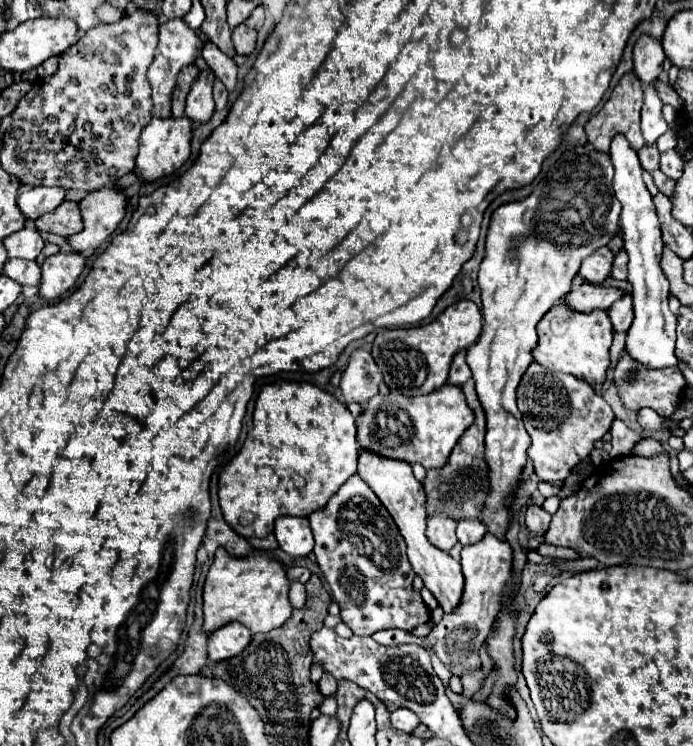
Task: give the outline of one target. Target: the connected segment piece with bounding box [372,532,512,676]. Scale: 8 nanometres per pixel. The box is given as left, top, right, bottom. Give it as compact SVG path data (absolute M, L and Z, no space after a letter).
M486 532L486 536L480 542L470 544L462 550L462 572L466 578L466 586L460 606L452 614L444 614L442 622L434 626L428 638L414 638L402 630L382 630L376 632L372 638L382 646L394 646L402 642L416 642L420 646L428 644L436 650L442 664L450 666L452 674L456 676L460 676L470 668L478 668L480 666L478 648L490 634L494 616L498 616L504 584L508 584L508 578L512 574L512 546L506 540L498 540L492 532Z

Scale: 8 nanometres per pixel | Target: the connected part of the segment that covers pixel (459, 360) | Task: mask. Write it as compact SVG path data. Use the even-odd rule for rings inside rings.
M466 350L458 352L452 360L452 366L450 366L450 376L448 376L448 384L456 384L456 386L462 386L466 380L472 378L472 372L466 364Z

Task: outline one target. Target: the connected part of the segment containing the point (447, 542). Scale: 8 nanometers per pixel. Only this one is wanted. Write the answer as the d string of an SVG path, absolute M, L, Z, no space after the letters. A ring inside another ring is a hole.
M436 512L428 518L426 536L436 548L450 552L452 546L458 542L456 540L456 522L450 516L446 516L444 512Z

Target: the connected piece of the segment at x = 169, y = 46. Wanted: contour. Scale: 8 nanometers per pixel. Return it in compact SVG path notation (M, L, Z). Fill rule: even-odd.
M174 18L174 20L164 20L160 24L160 42L158 42L158 48L156 48L154 62L148 68L148 82L152 84L152 102L154 102L152 116L154 118L170 118L172 116L170 106L172 106L172 92L176 88L176 78L178 78L178 74L184 66L194 64L194 60L202 52L202 46L204 44L196 36L196 32L192 28L188 28L184 24L184 20Z

